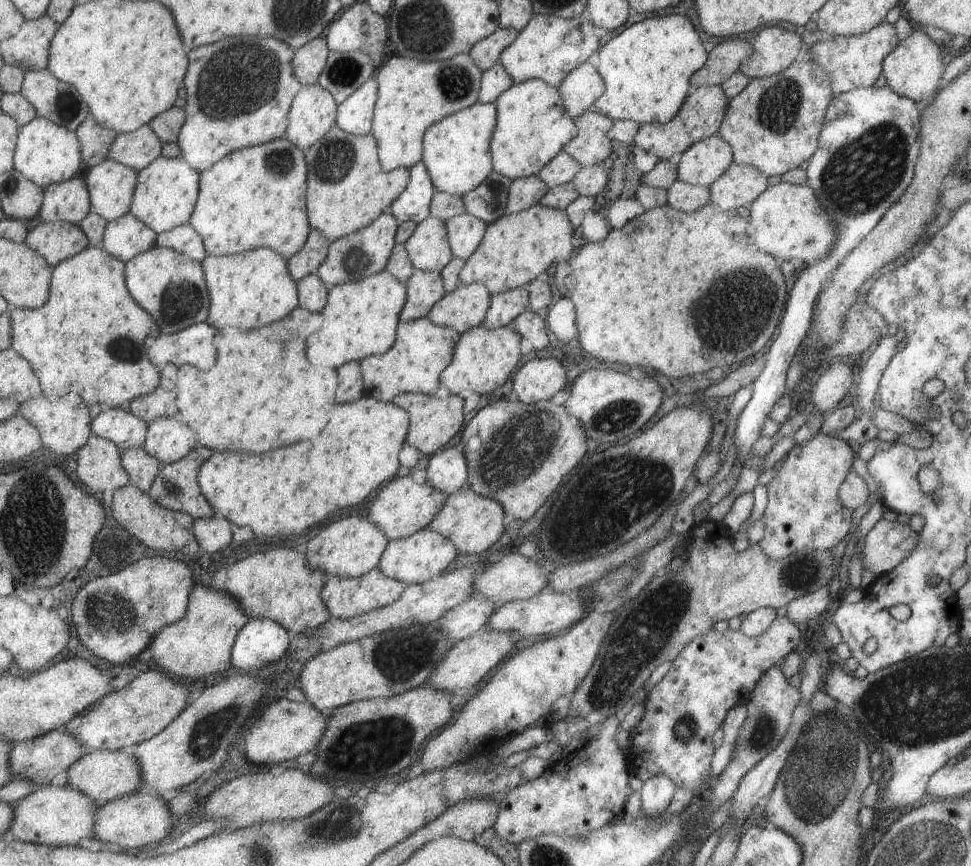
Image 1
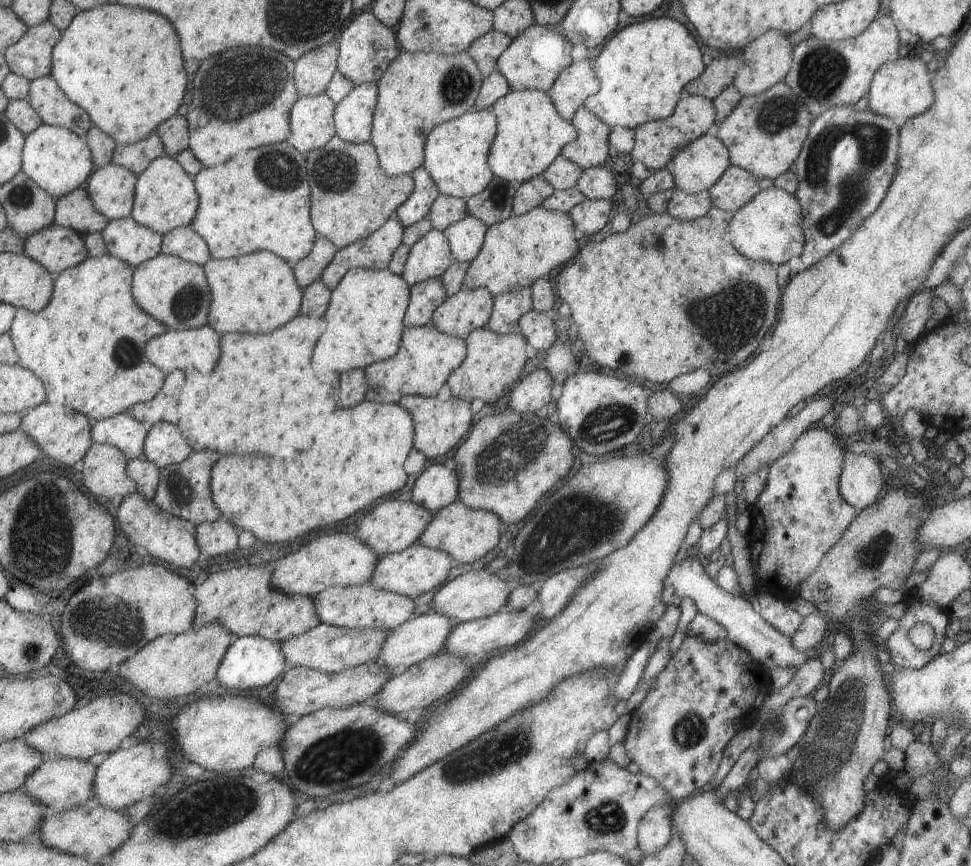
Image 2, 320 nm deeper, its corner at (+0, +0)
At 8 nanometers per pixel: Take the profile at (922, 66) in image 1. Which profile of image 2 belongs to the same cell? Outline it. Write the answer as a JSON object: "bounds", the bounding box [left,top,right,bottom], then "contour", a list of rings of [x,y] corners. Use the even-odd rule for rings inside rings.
{"bounds":[868,53,934,128],"contour":[[[911,53],[905,58],[899,58],[889,63],[884,63],[874,71],[870,88],[868,110],[881,117],[889,118],[898,128],[911,118],[926,112],[934,102],[931,89],[931,75],[918,56]]]}

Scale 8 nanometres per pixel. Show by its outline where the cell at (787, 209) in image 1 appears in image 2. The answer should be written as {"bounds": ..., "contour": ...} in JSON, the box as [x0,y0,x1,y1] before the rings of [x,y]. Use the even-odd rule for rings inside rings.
{"bounds":[728,186,802,266],"contour":[[[773,186],[760,190],[750,202],[739,208],[728,222],[728,230],[732,237],[732,246],[742,256],[778,266],[802,254],[802,220],[801,204],[794,194],[785,193],[785,190]]]}

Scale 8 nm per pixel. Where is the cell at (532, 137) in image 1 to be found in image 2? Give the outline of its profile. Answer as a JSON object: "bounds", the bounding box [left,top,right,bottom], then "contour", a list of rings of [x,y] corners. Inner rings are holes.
{"bounds":[487,89,577,184],"contour":[[[526,89],[510,91],[499,98],[490,110],[496,119],[496,134],[487,158],[493,177],[519,184],[542,175],[560,155],[561,148],[573,142],[577,132],[569,121],[559,117],[549,96],[542,91]]]}

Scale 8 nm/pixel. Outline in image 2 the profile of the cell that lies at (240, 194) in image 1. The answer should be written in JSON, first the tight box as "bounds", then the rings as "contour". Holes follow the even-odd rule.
{"bounds":[190,141,317,264],"contour":[[[286,141],[240,151],[225,163],[202,167],[193,178],[198,208],[190,226],[203,238],[210,258],[229,259],[258,251],[269,251],[287,264],[295,264],[309,254],[317,238],[310,222],[310,189],[305,156]]]}

